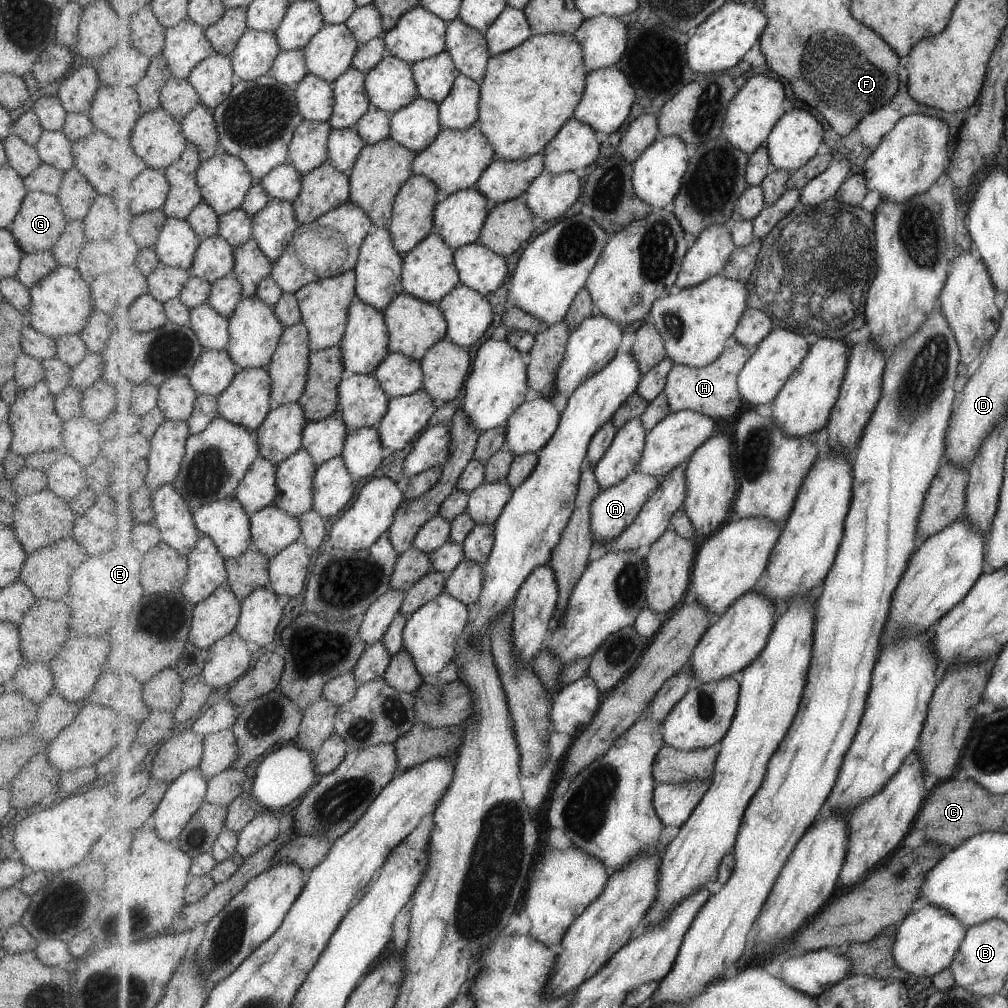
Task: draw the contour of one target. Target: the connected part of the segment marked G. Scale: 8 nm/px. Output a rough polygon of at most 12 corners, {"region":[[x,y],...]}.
{"region":[[29,191],[8,230],[22,253],[50,251],[66,221]]}

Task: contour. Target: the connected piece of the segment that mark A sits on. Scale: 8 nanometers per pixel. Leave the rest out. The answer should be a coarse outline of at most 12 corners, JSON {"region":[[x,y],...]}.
{"region":[[636,471],[591,504],[591,530],[611,544],[661,484]]}

